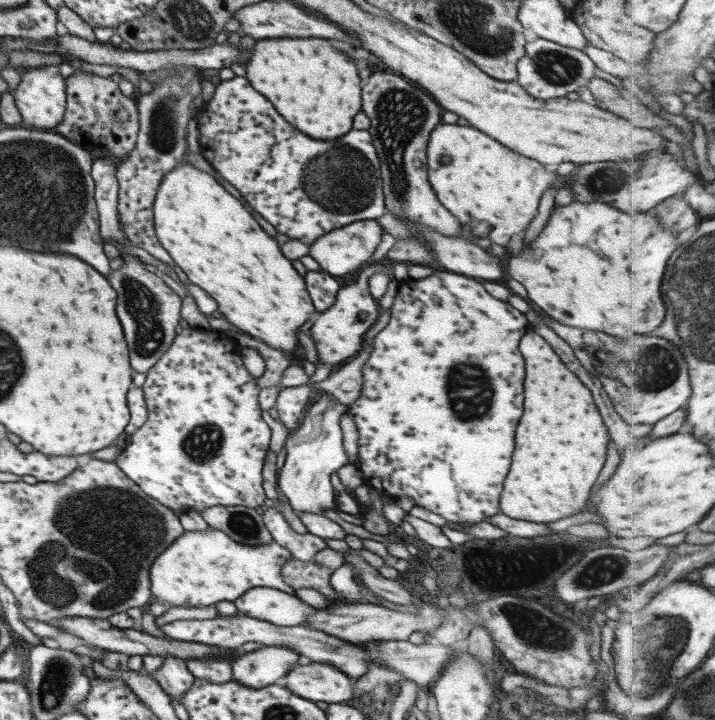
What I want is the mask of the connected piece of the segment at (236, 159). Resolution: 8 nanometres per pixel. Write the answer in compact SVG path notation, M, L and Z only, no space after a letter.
M236 75L225 81L215 80L213 95L197 109L194 121L196 122L197 132L199 133L199 154L203 156L219 175L227 180L227 182L240 193L241 198L249 204L249 208L257 212L265 222L271 224L279 234L285 234L288 238L296 238L309 247L315 242L316 238L331 232L331 230L335 228L341 228L350 222L379 218L386 212L379 159L377 158L375 148L373 148L371 144L371 135L365 130L351 129L347 134L343 134L339 136L339 138L332 138L333 142L331 142L331 140L329 140L329 142L327 142L327 140L313 140L313 138L301 134L299 130L295 130L291 124L287 124L287 122L277 114L275 108L269 104L269 101L264 96L261 96L261 94L248 83L245 76Z

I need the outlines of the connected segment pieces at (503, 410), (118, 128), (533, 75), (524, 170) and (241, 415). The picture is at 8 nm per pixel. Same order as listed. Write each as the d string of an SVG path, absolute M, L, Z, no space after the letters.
M436 270L433 274L415 279L401 279L397 282L397 292L391 306L389 322L383 330L379 330L372 342L372 350L369 358L361 368L363 384L360 396L347 406L346 415L353 420L359 433L357 443L357 456L355 466L359 470L364 484L382 491L383 496L401 498L408 496L413 498L414 505L421 506L429 512L434 512L442 516L449 522L459 522L459 524L475 524L483 521L487 516L493 516L499 512L497 508L497 498L501 492L501 482L507 474L509 460L511 460L511 450L513 450L513 430L517 426L517 420L521 416L521 402L523 402L523 360L517 350L517 342L523 334L530 330L530 322L525 315L515 308L491 298L479 282L473 278L465 278L459 274L451 274L447 270Z
M84 72L71 73L64 91L64 113L52 132L88 150L93 158L111 157L119 162L136 143L138 110L133 98L125 97L109 77Z
M538 37L524 44L524 55L516 64L515 81L533 98L559 98L564 97L567 92L576 92L586 86L588 80L593 77L595 67L583 50L561 46Z
M441 122L427 140L427 178L441 206L461 224L471 220L487 222L488 239L502 247L518 244L521 232L537 210L537 200L543 190L551 185L561 186L567 180L545 172L545 168L532 158L507 150L471 126Z
M193 327L182 328L173 338L172 344L163 352L161 358L155 362L155 365L146 374L145 381L140 387L147 407L147 418L145 422L128 436L128 442L121 449L119 455L113 460L113 464L131 479L148 497L154 498L163 506L166 506L172 513L181 514L181 512L191 511L200 512L210 506L237 506L243 505L249 508L263 506L263 489L261 489L261 470L265 458L265 452L268 450L270 441L270 428L266 420L261 418L261 410L257 402L259 387L256 385L256 379L247 374L243 368L240 358L238 344L228 337L224 332L215 332L208 329L195 329Z

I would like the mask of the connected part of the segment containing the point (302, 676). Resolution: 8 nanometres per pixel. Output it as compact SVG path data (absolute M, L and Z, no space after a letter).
M327 663L295 664L280 683L293 694L313 702L344 704L353 692L348 676Z

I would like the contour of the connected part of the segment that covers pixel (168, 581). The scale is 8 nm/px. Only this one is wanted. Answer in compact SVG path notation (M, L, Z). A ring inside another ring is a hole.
M222 530L183 531L155 560L149 569L152 600L168 607L210 608L219 600L234 601L253 587L267 587L295 595L283 582L283 563L292 554L275 541L257 546L238 543Z

